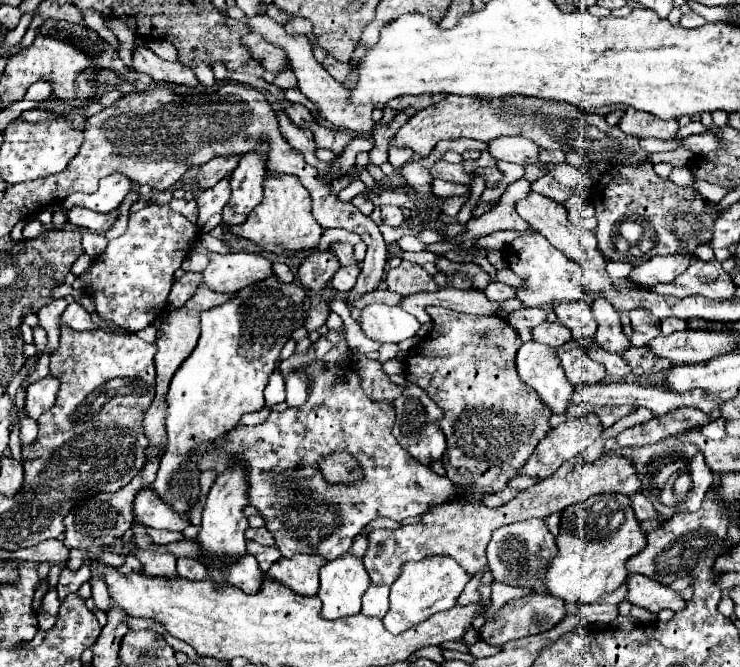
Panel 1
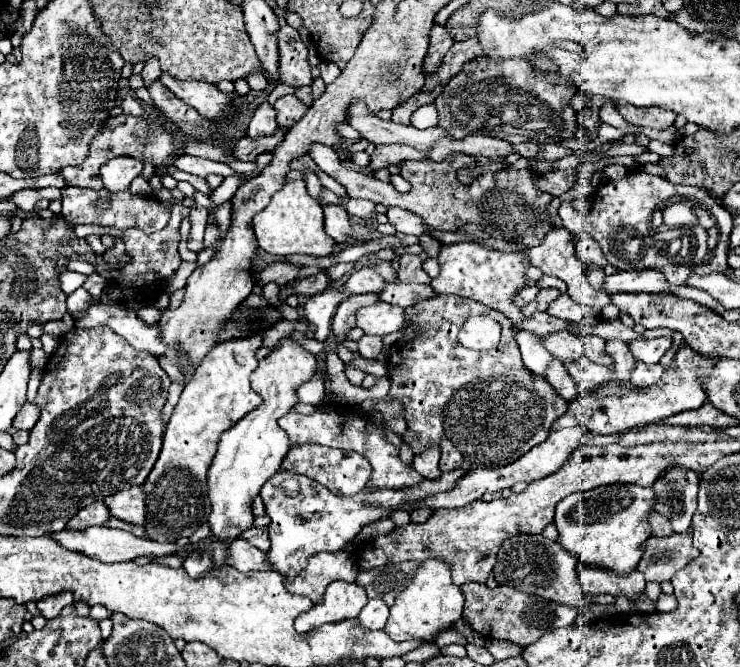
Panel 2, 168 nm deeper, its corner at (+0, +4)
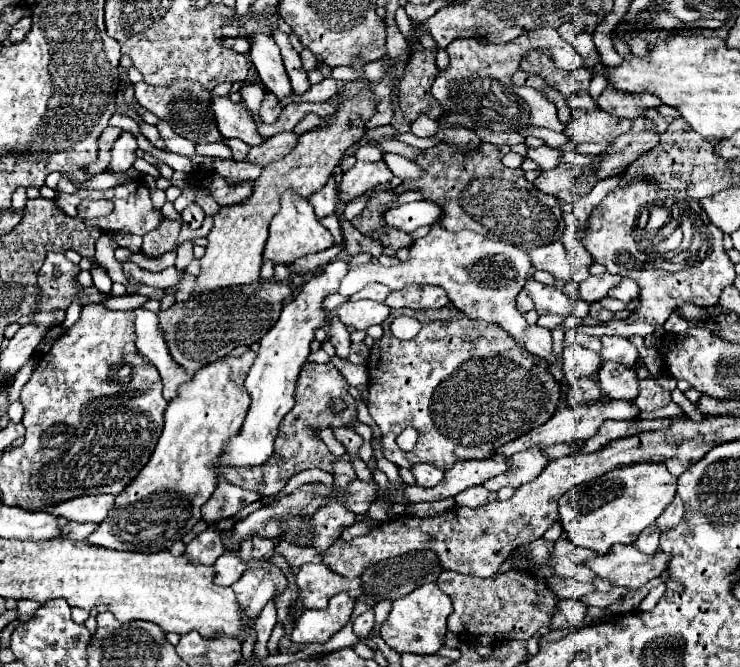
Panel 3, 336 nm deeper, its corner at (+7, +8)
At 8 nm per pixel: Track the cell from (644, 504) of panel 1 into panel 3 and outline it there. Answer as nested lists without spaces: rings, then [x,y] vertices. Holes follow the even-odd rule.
[[[649,526],[645,532],[639,534],[639,540],[635,542],[635,548],[639,548],[645,554],[653,554],[659,548],[659,530],[655,526]]]

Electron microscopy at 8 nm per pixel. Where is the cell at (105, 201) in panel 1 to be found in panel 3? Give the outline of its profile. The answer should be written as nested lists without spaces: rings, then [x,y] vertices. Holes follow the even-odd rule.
[[[123,132],[111,150],[111,162],[107,170],[127,172],[135,162],[135,150],[137,150],[137,138],[131,132]]]

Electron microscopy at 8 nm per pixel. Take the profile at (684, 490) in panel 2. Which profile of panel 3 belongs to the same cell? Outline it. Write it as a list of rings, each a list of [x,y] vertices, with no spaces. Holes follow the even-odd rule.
[[[675,496],[675,500],[669,504],[669,508],[659,516],[659,520],[655,522],[655,526],[663,532],[663,530],[671,530],[673,526],[679,524],[679,520],[683,518],[683,502],[679,496]]]

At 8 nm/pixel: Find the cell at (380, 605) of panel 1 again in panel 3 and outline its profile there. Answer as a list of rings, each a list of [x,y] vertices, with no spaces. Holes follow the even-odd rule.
[[[373,610],[363,612],[363,614],[357,616],[355,622],[353,622],[353,632],[355,632],[355,636],[357,636],[359,640],[369,638],[369,632],[371,632],[373,624],[375,624],[375,614],[373,614]]]

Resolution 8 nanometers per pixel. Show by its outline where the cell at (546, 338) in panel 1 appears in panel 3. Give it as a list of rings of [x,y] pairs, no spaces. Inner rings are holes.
[[[567,346],[563,352],[565,378],[569,384],[581,380],[583,376],[593,376],[601,368],[599,354],[583,348],[583,346]]]

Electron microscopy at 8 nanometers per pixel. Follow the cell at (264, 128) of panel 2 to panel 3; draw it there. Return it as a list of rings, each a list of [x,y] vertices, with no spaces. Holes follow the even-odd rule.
[[[245,82],[241,88],[239,88],[239,94],[243,98],[243,104],[253,112],[257,114],[259,112],[259,106],[261,106],[261,100],[265,96],[265,90],[259,86],[259,84],[251,84],[251,82]]]

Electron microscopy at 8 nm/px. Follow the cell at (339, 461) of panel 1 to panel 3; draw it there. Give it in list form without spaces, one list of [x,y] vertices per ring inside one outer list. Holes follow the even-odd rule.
[[[305,364],[303,372],[299,374],[299,384],[295,386],[295,406],[279,424],[279,436],[275,438],[275,456],[261,464],[259,468],[227,468],[225,480],[261,492],[263,496],[271,496],[281,492],[293,474],[299,474],[309,468],[321,468],[325,472],[333,472],[333,462],[337,460],[325,446],[325,442],[317,436],[321,428],[353,428],[357,420],[357,402],[349,394],[349,384],[341,376],[341,372],[331,364]],[[333,398],[341,398],[347,404],[347,410],[341,414],[333,414],[329,410],[329,402]]]

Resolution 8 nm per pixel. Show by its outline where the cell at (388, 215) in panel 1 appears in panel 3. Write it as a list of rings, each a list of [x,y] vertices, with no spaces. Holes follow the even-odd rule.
[[[429,200],[401,204],[385,214],[385,222],[403,232],[413,232],[419,226],[429,226],[439,218],[441,218],[441,210],[437,208],[437,204]]]

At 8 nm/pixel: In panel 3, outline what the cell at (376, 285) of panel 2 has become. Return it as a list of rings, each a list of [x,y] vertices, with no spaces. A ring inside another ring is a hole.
[[[367,284],[363,290],[359,290],[357,294],[351,296],[351,300],[375,300],[375,302],[385,302],[385,298],[389,296],[391,288],[383,286],[383,284]]]

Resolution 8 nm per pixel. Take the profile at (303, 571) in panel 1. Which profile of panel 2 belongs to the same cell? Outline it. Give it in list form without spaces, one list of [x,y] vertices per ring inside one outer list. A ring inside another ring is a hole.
[[[318,552],[310,556],[308,566],[294,578],[284,580],[288,592],[308,596],[314,604],[322,602],[324,590],[334,580],[354,582],[356,578],[356,562],[348,552]]]

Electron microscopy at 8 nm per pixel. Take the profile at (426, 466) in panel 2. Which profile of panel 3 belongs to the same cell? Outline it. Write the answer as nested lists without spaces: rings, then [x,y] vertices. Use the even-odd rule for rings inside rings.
[[[415,464],[411,468],[415,480],[417,480],[417,486],[421,488],[433,488],[435,484],[439,484],[443,480],[443,470],[431,466],[431,464]]]

